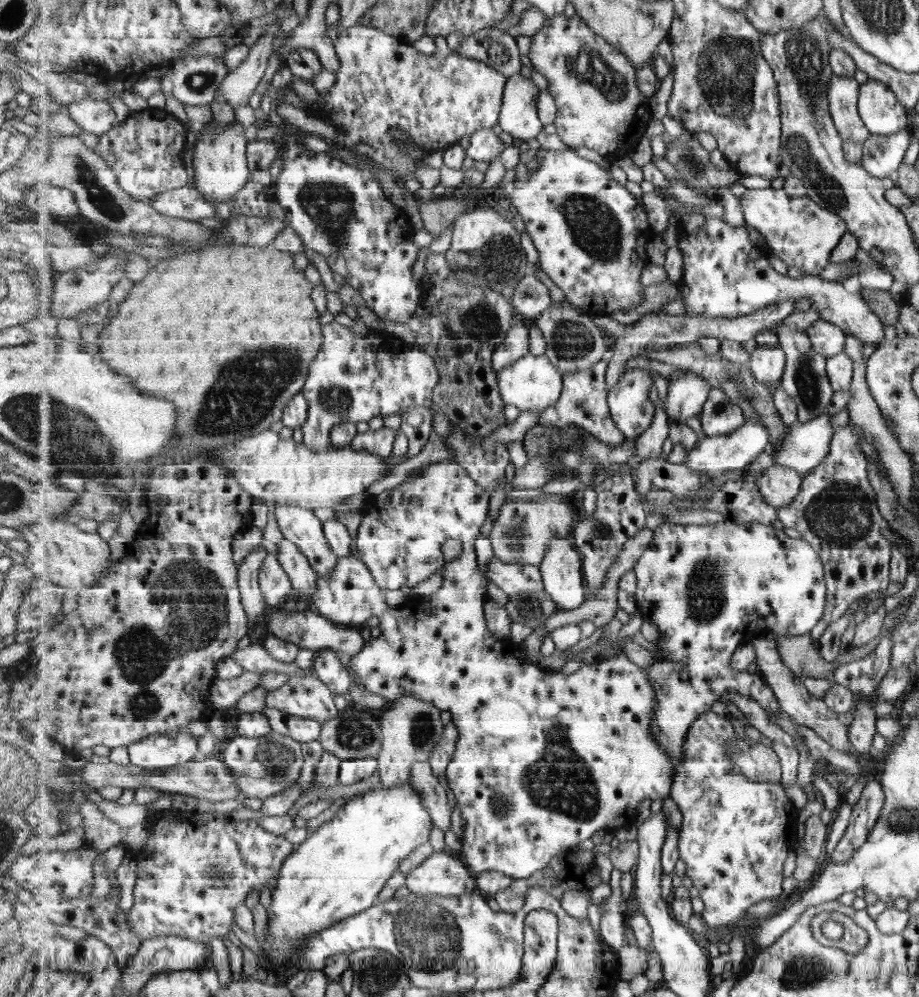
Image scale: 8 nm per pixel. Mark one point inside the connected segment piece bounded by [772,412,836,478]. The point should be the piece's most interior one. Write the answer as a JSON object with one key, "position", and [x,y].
{"position":[806,445]}

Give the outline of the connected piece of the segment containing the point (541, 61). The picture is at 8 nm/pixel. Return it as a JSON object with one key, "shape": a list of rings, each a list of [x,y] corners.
{"shape":[[[563,15],[547,18],[543,29],[533,37],[529,61],[534,68],[548,81],[548,90],[557,104],[557,118],[554,122],[560,140],[569,147],[591,148],[605,159],[618,160],[628,156],[645,136],[645,128],[651,122],[649,97],[637,88],[637,67],[623,51],[612,45],[583,18],[574,15],[565,18]]]}

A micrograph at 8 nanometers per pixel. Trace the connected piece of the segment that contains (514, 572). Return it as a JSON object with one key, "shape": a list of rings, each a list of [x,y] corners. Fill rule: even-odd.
{"shape":[[[493,557],[487,565],[486,576],[501,588],[509,598],[543,591],[543,575],[533,564],[507,564]]]}

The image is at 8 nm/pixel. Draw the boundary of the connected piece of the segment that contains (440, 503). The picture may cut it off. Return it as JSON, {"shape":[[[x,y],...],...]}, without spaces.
{"shape":[[[440,461],[421,468],[413,482],[402,482],[393,490],[378,496],[366,498],[363,502],[363,524],[355,538],[356,554],[371,570],[375,582],[384,590],[399,590],[403,586],[417,586],[419,582],[430,579],[444,566],[439,562],[439,548],[447,539],[463,542],[476,540],[490,512],[491,494],[459,463]]]}

